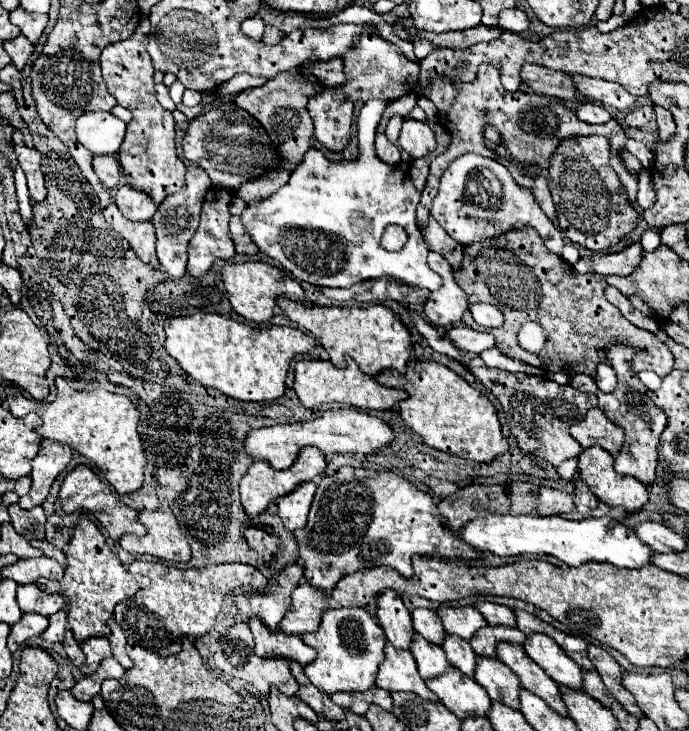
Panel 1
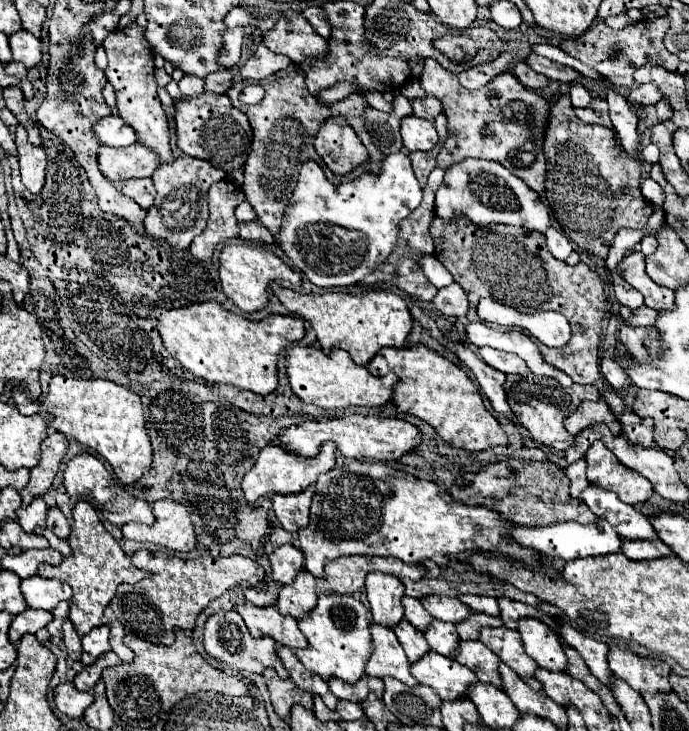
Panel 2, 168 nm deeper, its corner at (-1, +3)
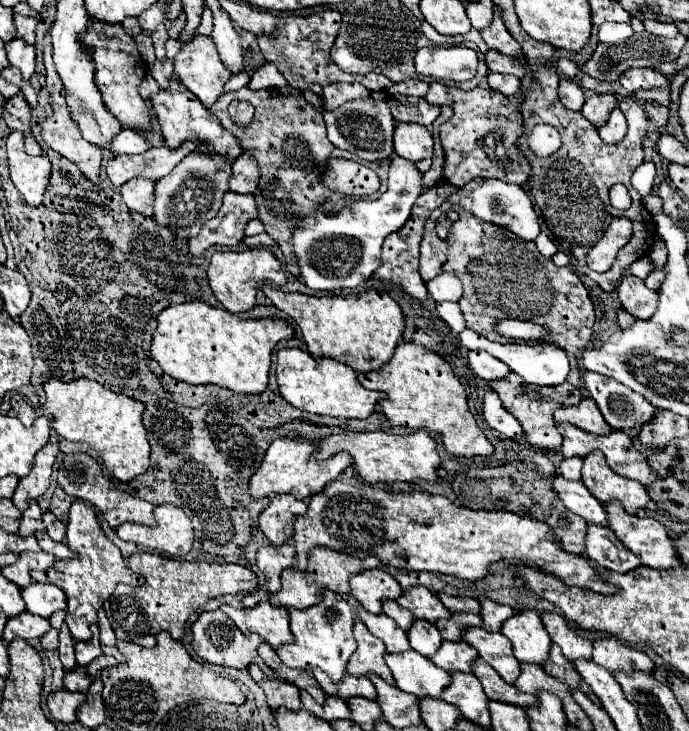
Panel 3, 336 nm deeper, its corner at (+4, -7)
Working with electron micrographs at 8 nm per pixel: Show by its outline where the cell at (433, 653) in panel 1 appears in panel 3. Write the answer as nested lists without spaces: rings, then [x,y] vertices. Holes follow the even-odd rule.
[[[357,605],[357,615],[367,625],[367,629],[385,643],[389,653],[403,653],[403,651],[411,649],[407,633],[401,631],[397,627],[397,623],[393,623],[393,619],[389,619],[387,615],[383,615],[383,613],[381,615],[367,613],[361,605]]]

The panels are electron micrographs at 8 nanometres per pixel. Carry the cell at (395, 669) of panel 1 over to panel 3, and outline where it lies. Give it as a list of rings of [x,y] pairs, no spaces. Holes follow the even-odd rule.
[[[359,619],[355,621],[353,635],[357,639],[357,651],[353,653],[353,659],[349,659],[347,673],[357,675],[357,677],[375,673],[383,681],[393,685],[393,675],[391,675],[389,667],[385,667],[385,653],[387,653],[385,643],[381,643],[381,639],[373,637],[371,631],[365,627],[365,623],[361,623]]]

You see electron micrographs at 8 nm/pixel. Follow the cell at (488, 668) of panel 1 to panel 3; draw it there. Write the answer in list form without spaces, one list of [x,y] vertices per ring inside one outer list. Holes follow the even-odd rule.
[[[443,641],[443,645],[439,647],[437,655],[433,655],[433,663],[445,671],[461,671],[461,673],[471,673],[473,671],[473,663],[479,659],[479,653],[469,647],[469,643],[461,641],[461,643],[449,643]]]

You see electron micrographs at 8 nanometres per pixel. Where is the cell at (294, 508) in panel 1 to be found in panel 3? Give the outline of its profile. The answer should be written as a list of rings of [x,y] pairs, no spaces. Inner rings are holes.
[[[275,495],[269,503],[267,509],[263,509],[263,513],[259,515],[259,529],[265,533],[265,537],[273,543],[273,545],[283,545],[287,543],[291,537],[293,537],[293,525],[295,525],[295,519],[299,515],[305,515],[307,511],[307,503],[305,501],[299,501],[299,499],[293,499],[293,495]]]

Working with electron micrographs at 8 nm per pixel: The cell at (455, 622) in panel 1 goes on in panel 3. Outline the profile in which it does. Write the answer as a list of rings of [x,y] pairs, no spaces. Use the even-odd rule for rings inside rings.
[[[421,585],[403,593],[397,599],[397,603],[401,607],[409,609],[417,619],[425,619],[431,623],[435,623],[439,619],[451,619],[451,611],[439,601],[439,597]]]

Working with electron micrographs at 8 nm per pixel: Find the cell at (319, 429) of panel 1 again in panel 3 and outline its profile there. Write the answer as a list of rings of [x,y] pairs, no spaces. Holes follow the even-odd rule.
[[[359,431],[359,433],[341,433],[341,435],[327,435],[315,441],[315,459],[327,459],[345,451],[353,457],[353,469],[367,481],[367,483],[393,483],[393,481],[417,481],[437,479],[439,455],[435,451],[435,441],[427,431],[415,431],[409,435],[389,435],[385,431]]]

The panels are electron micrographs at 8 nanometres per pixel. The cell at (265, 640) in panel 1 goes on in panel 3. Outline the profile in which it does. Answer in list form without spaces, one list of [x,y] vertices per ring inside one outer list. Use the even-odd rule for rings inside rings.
[[[259,603],[253,609],[235,609],[229,605],[221,607],[243,635],[257,633],[271,647],[281,647],[293,643],[293,633],[289,631],[289,611],[285,607],[273,607],[271,603]]]

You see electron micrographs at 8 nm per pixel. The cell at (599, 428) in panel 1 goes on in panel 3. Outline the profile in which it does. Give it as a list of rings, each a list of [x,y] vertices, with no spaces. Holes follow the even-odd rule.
[[[589,397],[581,399],[579,405],[555,411],[553,417],[557,423],[571,423],[593,435],[609,435],[611,433],[611,427],[605,421],[605,417],[601,415],[597,403],[593,403],[593,399],[589,399]]]

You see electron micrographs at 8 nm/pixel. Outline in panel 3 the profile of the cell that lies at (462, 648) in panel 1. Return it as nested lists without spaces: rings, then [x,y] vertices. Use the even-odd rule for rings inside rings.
[[[415,619],[413,627],[409,629],[409,643],[411,647],[421,653],[423,657],[433,657],[435,651],[441,647],[443,643],[443,637],[439,633],[439,629],[429,623],[429,621],[423,621],[423,619]]]

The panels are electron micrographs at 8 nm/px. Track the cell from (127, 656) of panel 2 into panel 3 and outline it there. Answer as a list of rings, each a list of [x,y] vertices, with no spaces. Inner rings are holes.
[[[99,609],[97,615],[99,615],[99,631],[101,631],[101,647],[103,647],[103,653],[105,653],[105,655],[111,655],[111,657],[115,657],[119,663],[123,663],[125,657],[117,651],[117,639],[115,639],[115,633],[113,633],[113,629],[111,629],[111,625],[109,625],[109,619],[107,619],[105,611]]]

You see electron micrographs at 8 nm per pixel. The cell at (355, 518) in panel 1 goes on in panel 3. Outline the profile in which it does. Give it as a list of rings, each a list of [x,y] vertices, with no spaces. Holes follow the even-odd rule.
[[[331,481],[323,491],[311,495],[309,509],[301,519],[295,523],[295,549],[297,549],[297,563],[299,569],[307,569],[307,559],[309,551],[313,547],[327,547],[339,553],[347,553],[353,557],[367,557],[367,555],[377,555],[383,563],[397,567],[397,569],[407,569],[407,571],[429,571],[429,573],[441,573],[441,575],[453,575],[459,579],[469,579],[477,581],[485,577],[489,563],[507,559],[507,561],[523,561],[523,563],[537,563],[541,559],[541,571],[555,575],[557,579],[563,579],[567,587],[581,587],[581,589],[591,589],[597,593],[617,593],[617,589],[603,579],[597,577],[597,571],[585,559],[583,555],[573,555],[567,553],[553,535],[549,535],[549,529],[545,523],[537,523],[529,517],[521,517],[509,511],[473,511],[459,507],[451,503],[447,497],[439,495],[429,495],[425,491],[401,491],[401,493],[391,493],[385,489],[379,489],[369,483],[341,483]]]

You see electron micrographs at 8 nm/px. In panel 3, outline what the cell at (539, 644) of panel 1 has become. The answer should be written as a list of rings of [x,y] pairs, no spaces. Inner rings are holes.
[[[519,611],[507,619],[501,633],[513,643],[513,655],[521,663],[543,665],[549,657],[551,639],[537,611]]]

